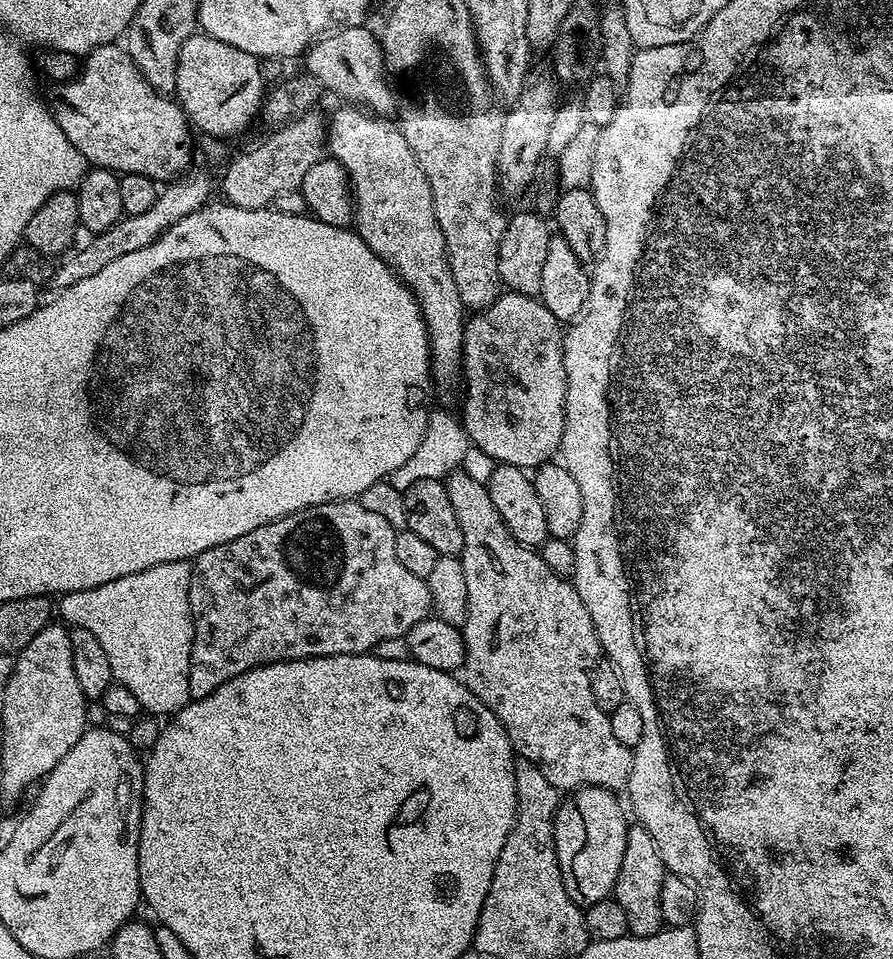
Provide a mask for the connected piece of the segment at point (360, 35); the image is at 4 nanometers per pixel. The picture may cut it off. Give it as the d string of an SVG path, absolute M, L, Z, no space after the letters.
M368 26L341 28L321 36L308 49L303 60L308 67L305 68L307 75L313 76L320 83L321 89L328 91L329 88L334 95L341 96L344 99L341 101L385 118L397 111L398 96L390 83L381 41Z

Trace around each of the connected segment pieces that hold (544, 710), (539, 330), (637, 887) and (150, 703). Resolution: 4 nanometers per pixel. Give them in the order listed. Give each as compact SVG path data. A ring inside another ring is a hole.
M457 470L446 477L444 489L450 498L450 506L454 506L454 514L458 514L458 526L462 526L462 542L464 543L459 555L462 562L462 574L466 574L466 602L468 603L466 618L462 625L464 645L466 646L462 669L464 685L500 719L512 743L513 753L519 759L528 760L534 766L538 766L538 770L542 770L542 774L546 774L546 782L553 784L557 790L627 789L634 752L633 749L622 746L622 742L618 742L618 738L614 738L614 730L610 730L608 713L601 710L598 702L594 702L592 672L596 668L596 663L602 659L602 649L598 634L594 630L594 622L590 618L590 610L586 610L586 606L582 606L582 598L578 598L575 584L571 579L554 574L554 570L550 570L550 566L546 566L546 562L542 562L537 549L528 548L512 537L510 530L506 530L506 524L502 522L502 514L498 514L498 510L494 510L494 502L490 502L490 494L484 484L474 481L464 471Z
M505 291L488 308L477 311L467 317L464 326L464 358L463 363L480 364L472 373L467 373L468 393L464 396L464 412L462 411L462 423L469 441L480 447L492 458L496 464L509 464L525 470L535 470L541 464L549 463L559 453L562 434L564 433L564 407L566 406L566 366L564 365L564 332L561 321L546 310L546 306L535 296L523 296L517 292Z
M639 822L633 823L626 834L626 854L622 854L622 870L618 870L614 889L614 899L626 913L631 935L649 936L665 927L662 902L658 902L665 875L666 869L658 854L658 846L654 846L654 838L650 838L650 830L643 828Z
M187 560L178 562L162 562L158 566L150 566L150 570L138 570L138 574L126 574L126 578L114 578L114 582L106 582L102 586L94 586L90 590L78 590L77 592L65 592L58 600L58 616L65 625L73 629L81 628L88 630L98 638L98 643L102 646L110 662L110 670L115 683L126 686L134 698L138 698L141 709L145 713L157 718L171 718L178 710L182 710L192 700L190 694L190 654L192 653L192 611L190 610L190 578L192 577L192 565Z

